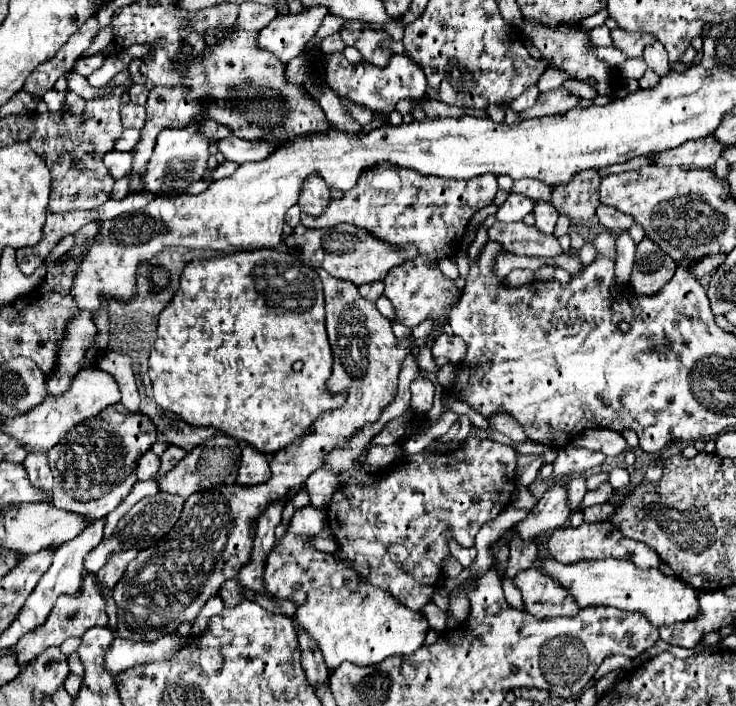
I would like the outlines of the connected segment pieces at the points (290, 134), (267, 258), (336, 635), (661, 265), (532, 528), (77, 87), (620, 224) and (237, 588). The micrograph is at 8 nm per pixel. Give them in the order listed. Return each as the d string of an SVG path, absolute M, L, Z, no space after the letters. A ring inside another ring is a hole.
M243 3L239 7L239 21L235 31L229 31L221 45L213 45L215 31L207 31L207 41L211 49L203 59L179 65L183 83L177 87L155 87L149 91L147 99L147 123L141 131L141 137L131 151L133 167L129 177L129 193L143 191L143 171L147 159L151 159L155 139L163 129L177 129L191 123L207 103L209 119L215 119L233 129L233 135L243 139L267 139L277 141L277 145L289 143L293 137L309 135L317 131L327 131L329 123L323 109L305 93L303 87L289 85L285 81L285 65L279 63L269 51L257 49L257 33L267 27L277 17L273 5L261 3Z
M281 249L235 251L235 253L229 253L225 257L191 261L183 269L179 291L175 293L171 303L163 309L163 313L157 319L157 341L155 341L151 355L149 355L149 377L153 383L153 399L161 409L179 415L189 425L215 427L215 429L223 431L225 435L231 435L239 441L247 441L251 447L255 447L261 453L273 455L273 453L289 447L291 443L295 443L307 431L311 431L311 427L319 415L333 411L335 407L343 405L343 399L345 399L343 395L331 397L325 391L325 383L331 377L333 355L331 355L331 347L329 347L327 333L323 327L323 319L325 319L325 307L323 307L323 287L321 287L319 275L311 267L303 265L295 255L289 255L287 251L281 251ZM297 361L301 361L301 365L303 365L301 371L293 369L293 365Z
M359 585L357 593L349 593L347 589L333 589L333 587L317 587L307 593L307 599L301 607L295 611L295 621L301 631L305 631L321 649L325 663L329 671L335 671L343 661L349 661L353 665L375 665L391 655L411 655L415 649L419 649L425 641L425 633L429 629L425 617L419 611L411 611L405 605L401 605L397 599L393 599L389 593L375 585Z
M643 239L637 245L635 267L631 273L629 287L637 295L657 295L675 275L677 263L663 253L651 239Z
M555 485L537 501L537 505L531 509L527 519L519 521L513 527L513 531L521 541L529 541L541 535L543 531L553 531L563 527L569 515L571 511L567 505L567 491L563 485Z
M69 75L67 81L69 81L69 89L75 91L77 95L81 95L83 99L99 99L99 97L113 91L111 83L107 83L103 87L91 87L89 81L85 77L79 77L79 75Z
M599 205L597 209L597 217L607 229L629 229L635 223L635 219L617 211L615 207L603 207L603 205Z
M227 581L221 587L219 597L223 599L225 607L235 607L235 603L241 603L243 601L243 597L241 597L241 585L237 581Z

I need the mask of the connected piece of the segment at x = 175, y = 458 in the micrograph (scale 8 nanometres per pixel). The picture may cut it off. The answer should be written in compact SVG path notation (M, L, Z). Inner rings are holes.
M169 445L165 449L165 453L161 455L161 467L159 467L159 475L165 475L165 471L171 471L171 467L175 467L175 463L179 463L179 459L183 459L185 451L181 447Z

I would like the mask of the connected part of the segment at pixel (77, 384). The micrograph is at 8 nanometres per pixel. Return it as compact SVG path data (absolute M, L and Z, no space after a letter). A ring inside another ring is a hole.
M91 367L91 369L79 371L71 381L71 387L63 395L45 399L43 403L35 405L31 411L9 419L5 433L11 439L19 441L27 451L49 451L69 433L71 427L83 423L85 419L97 417L107 405L113 405L119 401L121 401L121 393L119 393L117 381L109 373L97 367Z

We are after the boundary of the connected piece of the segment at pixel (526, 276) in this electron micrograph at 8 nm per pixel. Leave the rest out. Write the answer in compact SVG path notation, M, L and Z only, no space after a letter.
M513 269L509 275L507 275L507 285L511 287L519 287L519 285L525 285L529 281L533 281L533 271L529 269Z

